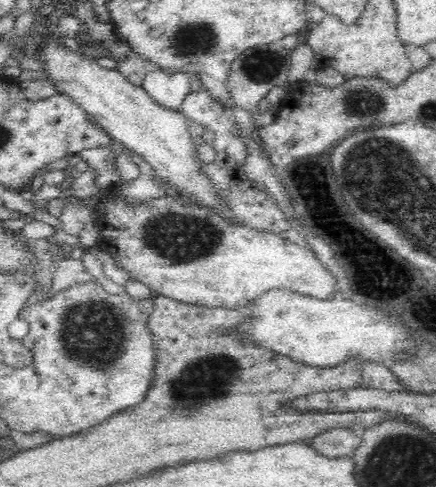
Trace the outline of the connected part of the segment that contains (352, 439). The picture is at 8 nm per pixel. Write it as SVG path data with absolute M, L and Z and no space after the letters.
M330 428L309 440L308 444L311 444L318 454L338 458L353 455L358 450L360 442L362 438L354 436L348 428Z

